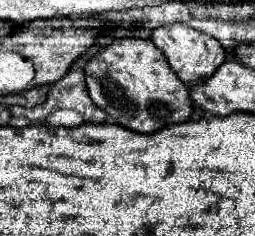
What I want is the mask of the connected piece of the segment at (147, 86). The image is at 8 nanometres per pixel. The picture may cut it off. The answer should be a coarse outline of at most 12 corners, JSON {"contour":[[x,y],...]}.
{"contour":[[142,38],[84,68],[92,102],[150,134],[192,114],[188,88]]}

